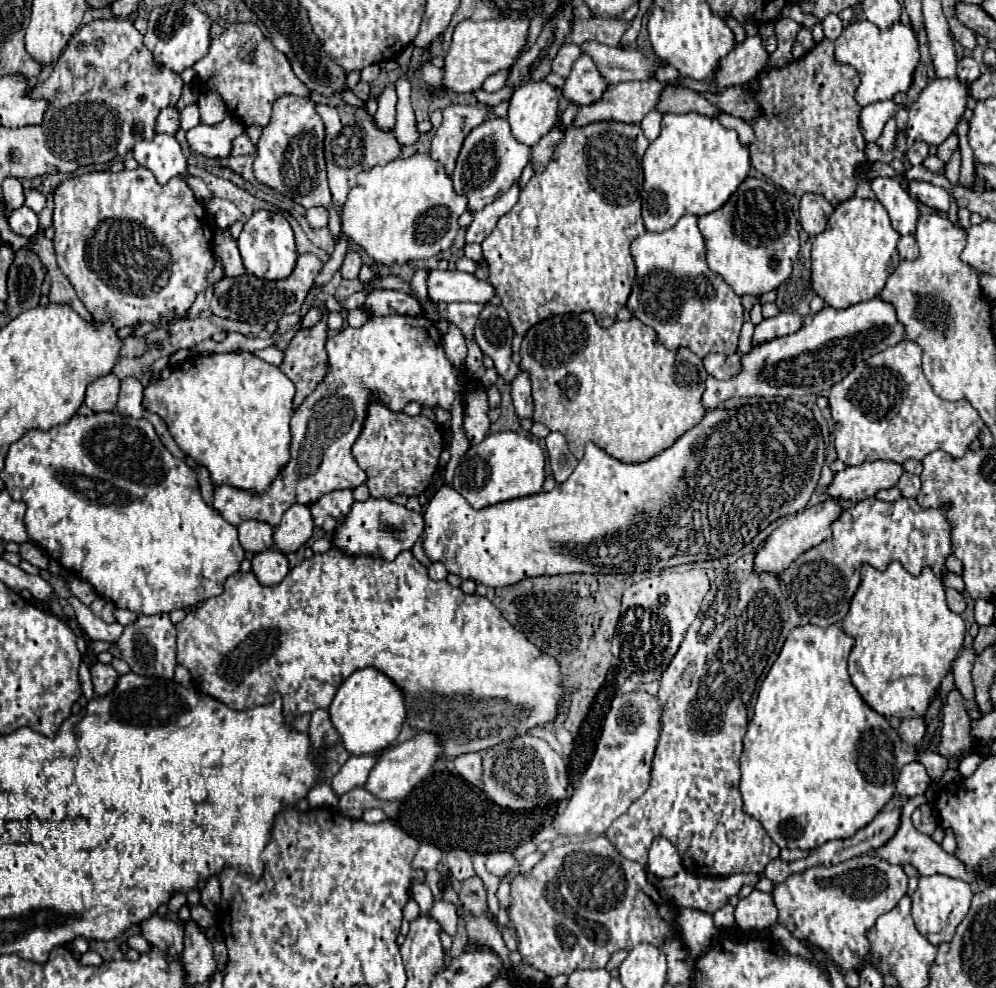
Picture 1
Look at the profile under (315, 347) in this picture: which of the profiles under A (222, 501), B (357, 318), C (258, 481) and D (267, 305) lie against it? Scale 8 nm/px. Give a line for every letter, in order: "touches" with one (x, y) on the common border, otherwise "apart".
A: touches (321, 379)
B: apart
C: touches (293, 384)
D: apart

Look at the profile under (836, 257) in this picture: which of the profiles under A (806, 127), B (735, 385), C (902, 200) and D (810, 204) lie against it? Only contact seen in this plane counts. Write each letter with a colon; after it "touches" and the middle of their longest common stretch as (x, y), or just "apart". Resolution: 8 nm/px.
A: touches (843, 201)
B: touches (851, 304)
C: touches (888, 216)
D: touches (826, 224)

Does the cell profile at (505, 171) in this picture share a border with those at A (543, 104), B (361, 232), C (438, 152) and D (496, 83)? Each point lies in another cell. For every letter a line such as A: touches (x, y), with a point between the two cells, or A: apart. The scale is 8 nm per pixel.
A: touches (514, 136)
B: touches (458, 192)
C: touches (465, 138)
D: apart

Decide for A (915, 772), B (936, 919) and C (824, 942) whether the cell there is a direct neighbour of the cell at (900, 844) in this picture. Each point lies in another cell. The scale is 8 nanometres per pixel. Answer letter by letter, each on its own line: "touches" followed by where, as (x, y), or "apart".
A: touches (915, 795)
B: touches (949, 876)
C: touches (885, 859)

